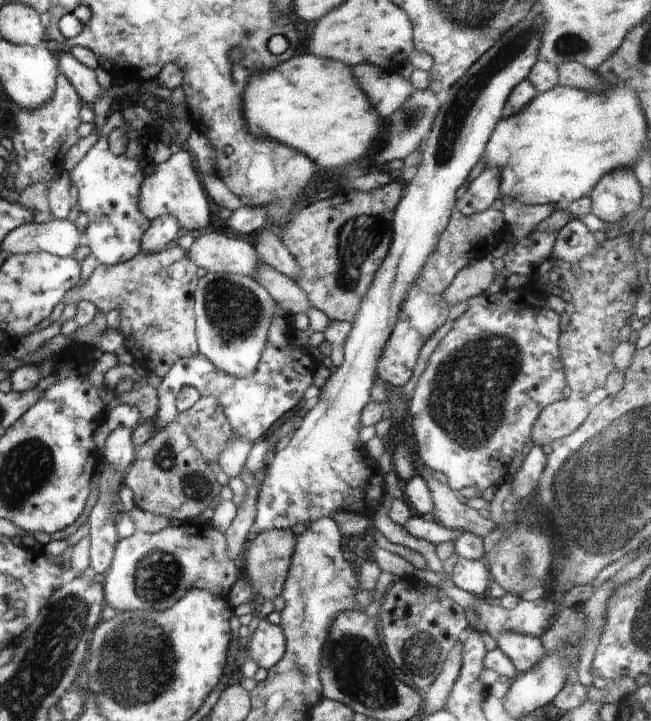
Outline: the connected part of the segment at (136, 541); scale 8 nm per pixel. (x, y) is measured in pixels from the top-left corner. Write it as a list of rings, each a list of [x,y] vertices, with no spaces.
[[[181,522],[157,533],[135,530],[130,538],[116,543],[112,564],[105,574],[105,602],[114,610],[168,610],[190,588],[208,590],[214,596],[226,598],[240,574],[228,558],[228,543],[224,533],[211,525]]]

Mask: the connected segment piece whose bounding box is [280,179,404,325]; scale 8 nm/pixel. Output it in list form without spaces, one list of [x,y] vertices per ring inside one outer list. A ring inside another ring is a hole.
[[[402,179],[392,180],[386,186],[370,190],[370,192],[350,189],[348,193],[337,193],[329,199],[312,200],[309,206],[299,206],[291,220],[280,224],[281,241],[300,266],[296,284],[306,294],[311,307],[324,312],[330,320],[353,324],[360,308],[360,302],[366,296],[378,267],[388,254],[393,238],[393,214],[403,194]]]

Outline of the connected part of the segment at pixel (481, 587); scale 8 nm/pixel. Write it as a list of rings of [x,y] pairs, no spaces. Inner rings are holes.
[[[459,557],[450,573],[454,586],[477,597],[486,596],[491,583],[490,571],[484,561]]]

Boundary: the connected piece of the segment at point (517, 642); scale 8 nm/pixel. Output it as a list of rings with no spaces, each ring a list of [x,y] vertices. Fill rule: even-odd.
[[[514,632],[499,634],[497,647],[510,658],[520,675],[530,672],[547,653],[539,638],[530,638]]]

